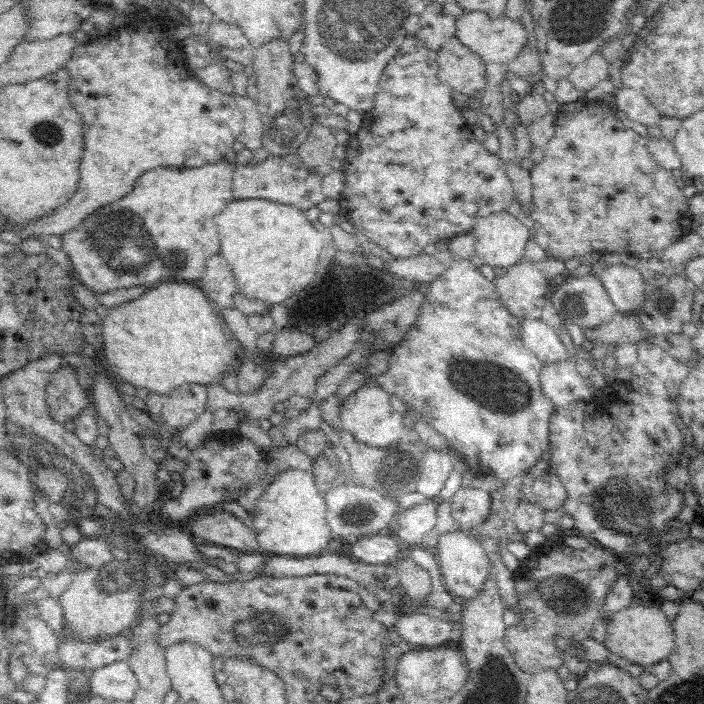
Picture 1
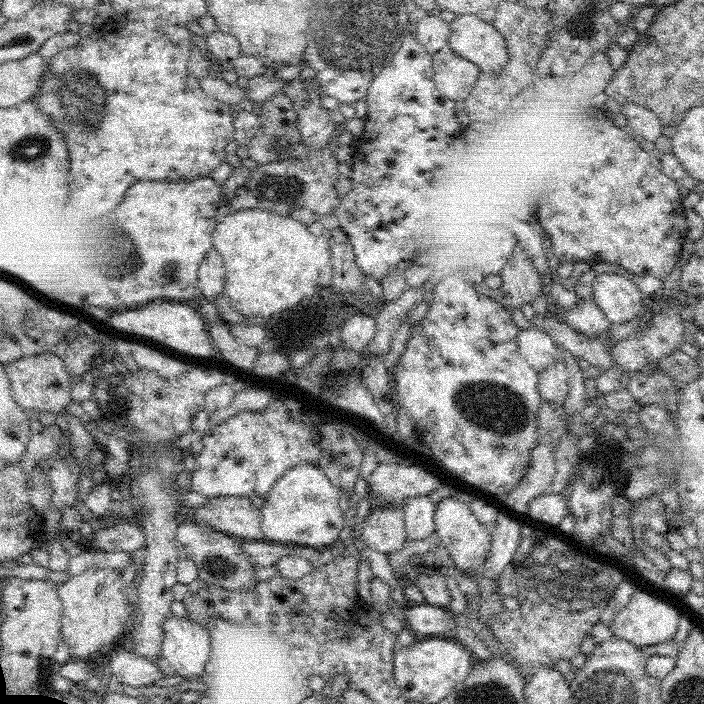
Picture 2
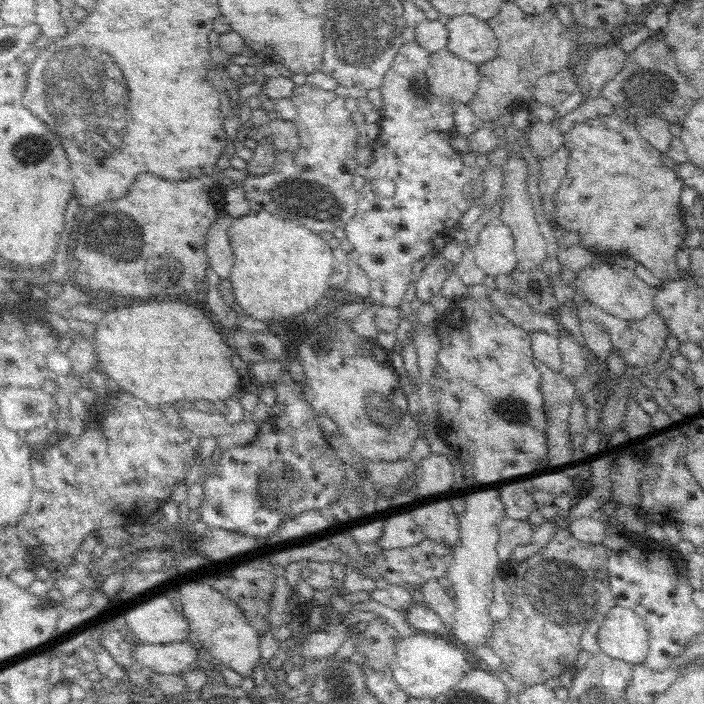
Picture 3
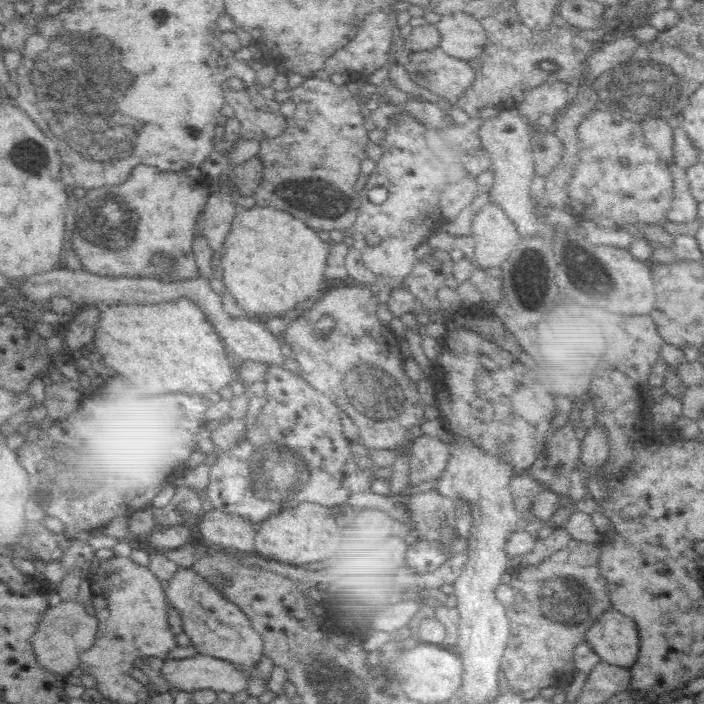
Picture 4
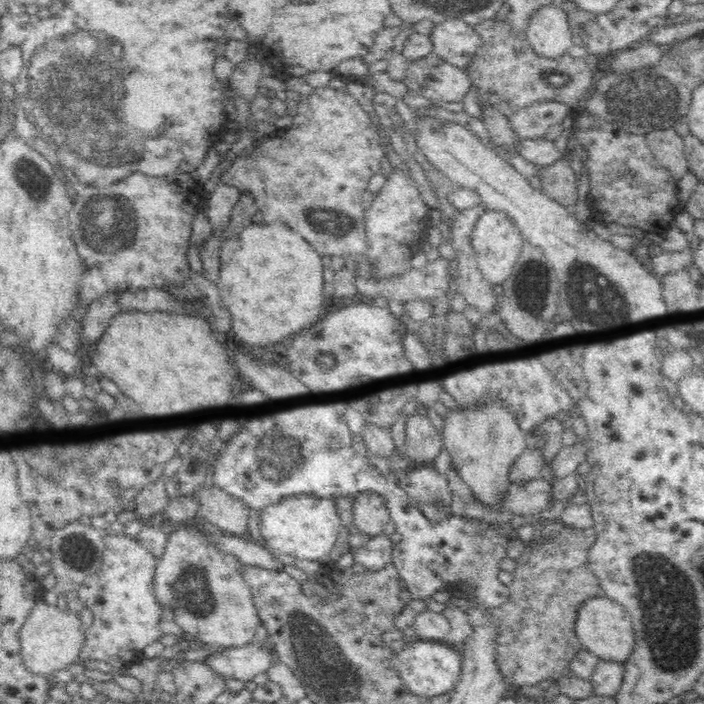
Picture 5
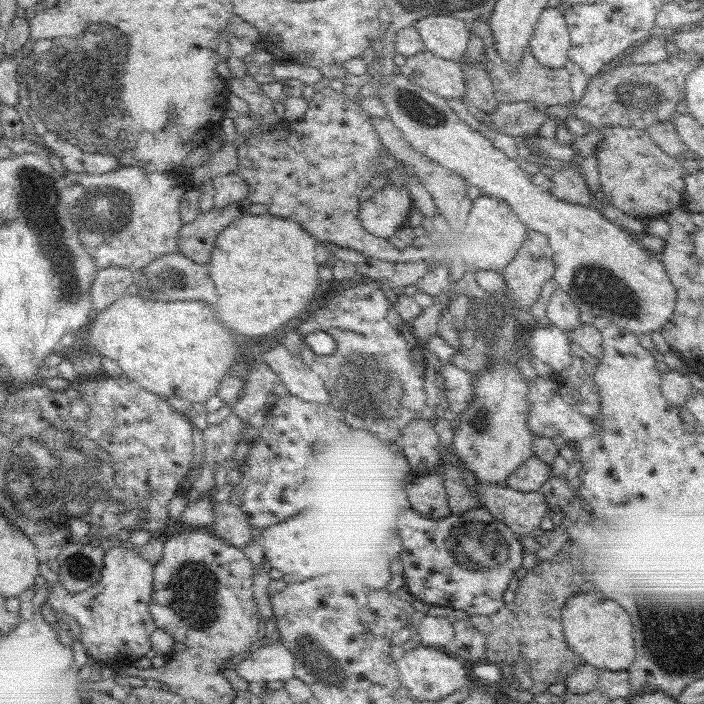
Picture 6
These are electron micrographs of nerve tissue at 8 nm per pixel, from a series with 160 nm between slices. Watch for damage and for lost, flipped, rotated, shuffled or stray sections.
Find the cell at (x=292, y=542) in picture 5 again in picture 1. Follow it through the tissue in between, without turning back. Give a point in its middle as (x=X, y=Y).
(x=290, y=517)

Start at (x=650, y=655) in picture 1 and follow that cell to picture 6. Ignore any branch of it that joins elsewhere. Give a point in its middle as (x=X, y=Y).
(x=596, y=627)

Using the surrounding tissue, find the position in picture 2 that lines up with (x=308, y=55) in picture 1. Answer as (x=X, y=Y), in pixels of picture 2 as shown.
(x=304, y=62)

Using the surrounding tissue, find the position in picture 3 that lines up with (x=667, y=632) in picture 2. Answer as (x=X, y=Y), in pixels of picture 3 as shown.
(x=655, y=648)

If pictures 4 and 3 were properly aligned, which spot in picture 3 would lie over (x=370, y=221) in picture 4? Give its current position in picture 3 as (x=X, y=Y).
(x=373, y=229)

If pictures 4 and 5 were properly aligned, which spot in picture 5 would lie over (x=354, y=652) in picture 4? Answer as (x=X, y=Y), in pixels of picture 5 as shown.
(x=353, y=645)

